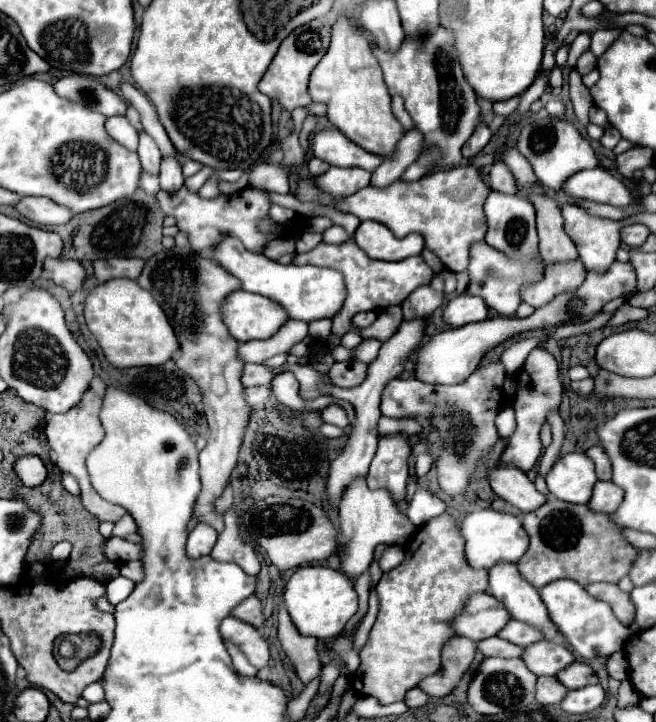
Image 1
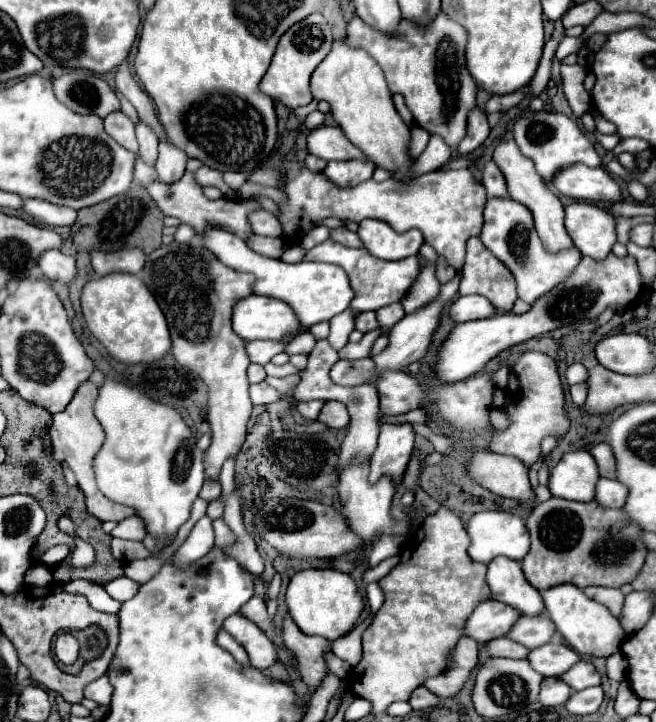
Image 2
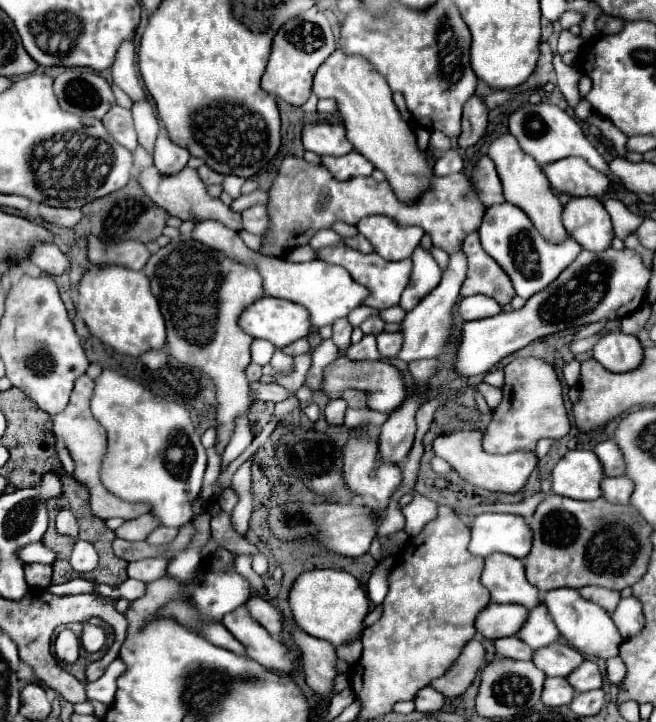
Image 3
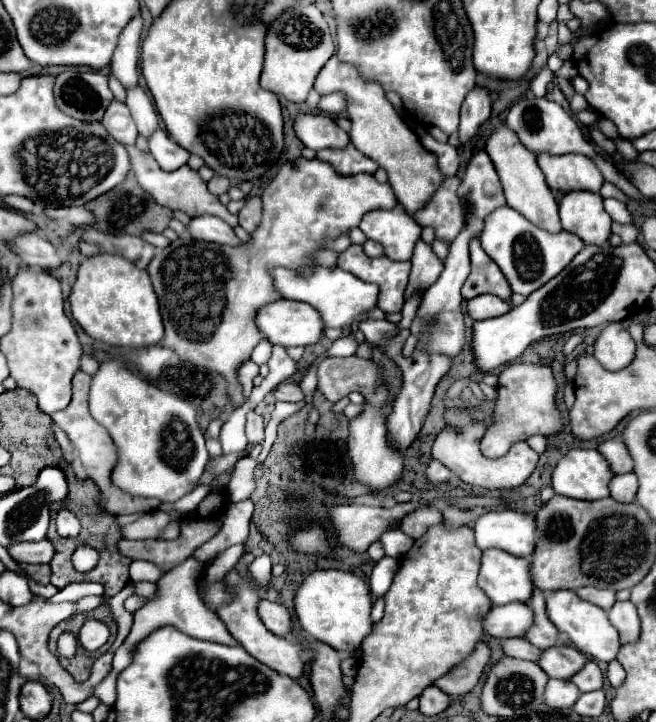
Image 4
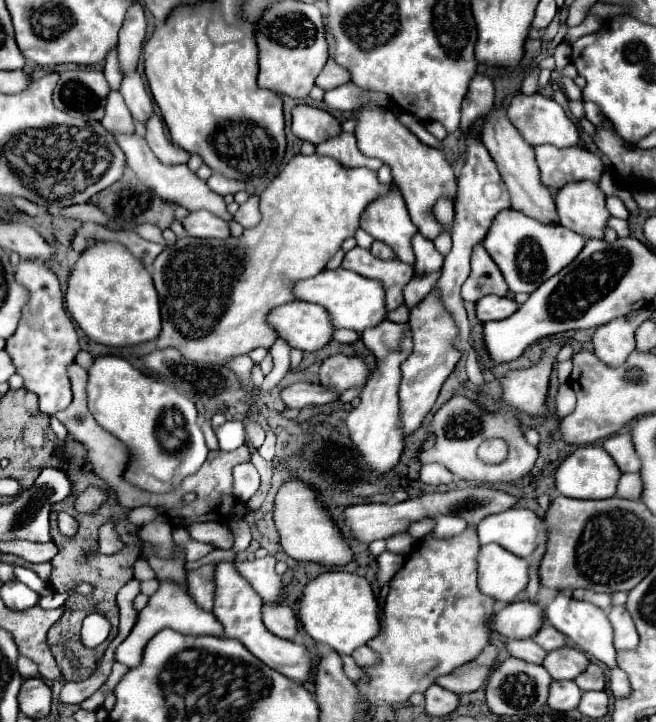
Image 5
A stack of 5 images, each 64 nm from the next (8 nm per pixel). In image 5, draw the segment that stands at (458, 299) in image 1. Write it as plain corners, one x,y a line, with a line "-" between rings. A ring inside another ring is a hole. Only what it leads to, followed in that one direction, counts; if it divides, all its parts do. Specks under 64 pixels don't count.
494,294
480,298
474,306
476,306
476,316
480,322
504,320
518,308
518,304
512,298
502,298
502,296
494,296

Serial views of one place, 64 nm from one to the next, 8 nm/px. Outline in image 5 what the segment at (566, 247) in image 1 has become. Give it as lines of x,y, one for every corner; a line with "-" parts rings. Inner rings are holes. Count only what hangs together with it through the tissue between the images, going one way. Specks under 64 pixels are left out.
492,108
488,118
484,118
482,126
482,144
490,152
492,160
496,162
500,176
508,188
510,194
510,204
514,210
542,222
548,226
558,226
558,214
556,214
556,204
548,188
540,180
540,170
534,160
534,148
524,142
520,132
508,122
506,118
506,108

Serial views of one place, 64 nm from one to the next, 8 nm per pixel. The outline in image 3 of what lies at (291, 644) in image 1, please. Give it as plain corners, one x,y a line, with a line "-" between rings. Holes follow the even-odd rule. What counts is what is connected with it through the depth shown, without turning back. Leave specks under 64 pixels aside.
298,628
290,630
290,638
302,654
302,670
306,674
306,684
318,696
328,696
332,690
332,680
336,676
334,664
338,660
332,644
326,640
308,636

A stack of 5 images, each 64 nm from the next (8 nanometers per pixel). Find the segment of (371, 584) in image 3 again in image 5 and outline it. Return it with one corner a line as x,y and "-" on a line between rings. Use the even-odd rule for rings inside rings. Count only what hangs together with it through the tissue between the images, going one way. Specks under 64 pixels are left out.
388,552
380,554
380,556
378,556
376,582
378,582
380,586
388,584
390,578
392,578
400,568
402,568
402,564
404,564
404,558
400,558
400,556
396,556
396,554
388,554

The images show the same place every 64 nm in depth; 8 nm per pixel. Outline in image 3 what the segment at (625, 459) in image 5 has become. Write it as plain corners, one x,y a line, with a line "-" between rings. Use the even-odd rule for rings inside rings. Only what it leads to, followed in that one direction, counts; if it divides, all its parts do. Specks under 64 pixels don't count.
612,440
600,442
600,444
594,448
594,454
600,458
606,476
622,476
622,474
624,474
622,454
620,454
618,446
616,446

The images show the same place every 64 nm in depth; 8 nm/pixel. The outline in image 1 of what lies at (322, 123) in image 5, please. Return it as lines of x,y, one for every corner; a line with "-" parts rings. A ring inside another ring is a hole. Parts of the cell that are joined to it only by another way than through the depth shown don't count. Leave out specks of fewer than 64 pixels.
336,128
318,132
312,142
312,152
316,158
338,168
364,168
374,172
384,162
382,156
356,146

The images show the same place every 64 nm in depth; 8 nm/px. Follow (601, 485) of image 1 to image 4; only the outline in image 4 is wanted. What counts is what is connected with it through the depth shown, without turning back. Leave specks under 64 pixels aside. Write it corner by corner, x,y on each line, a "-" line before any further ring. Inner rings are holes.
620,474
610,480
610,498
616,502
634,502
638,482
634,474

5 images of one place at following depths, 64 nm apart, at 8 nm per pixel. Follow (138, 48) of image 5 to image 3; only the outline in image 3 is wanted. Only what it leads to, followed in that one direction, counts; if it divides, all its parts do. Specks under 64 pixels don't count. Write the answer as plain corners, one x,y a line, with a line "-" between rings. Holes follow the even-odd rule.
132,40
124,42
124,46
118,50
116,62
112,64
112,76
114,76
114,84
118,88
122,88
130,96
130,100
134,100
134,102
146,100
146,90
144,90
144,86
138,78
138,72
136,72

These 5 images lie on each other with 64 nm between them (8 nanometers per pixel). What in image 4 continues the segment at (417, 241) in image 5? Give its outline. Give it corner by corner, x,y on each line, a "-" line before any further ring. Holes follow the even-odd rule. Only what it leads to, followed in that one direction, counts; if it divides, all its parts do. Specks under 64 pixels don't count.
422,240
416,242
412,256
412,274
404,298
410,300
414,294
422,294
428,286
432,286
438,280
440,274
442,274
442,262
436,258
436,254
430,250
428,244
424,244

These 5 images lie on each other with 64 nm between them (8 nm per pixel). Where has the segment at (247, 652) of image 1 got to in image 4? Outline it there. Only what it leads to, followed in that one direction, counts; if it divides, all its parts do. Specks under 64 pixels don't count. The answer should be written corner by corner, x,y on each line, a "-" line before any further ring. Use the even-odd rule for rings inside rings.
234,570
234,572
230,572
224,580
226,580
228,584
236,586
236,590
238,590
238,596
234,598
234,602
218,610
218,616
220,616
220,620
226,624
228,632
242,644
242,648
244,648
248,654
252,654
258,662
266,664
268,668
272,668
272,670
276,670
276,672
280,672
280,674
284,674
284,676
290,676
290,678
302,676
304,660
300,658
300,650
302,650
300,644
292,644
292,642
288,642
288,640
284,640
284,638
280,638
280,636
274,636
272,632
266,630
266,626
260,622
260,618
258,618
258,614
256,614
256,602
260,600
260,596
250,588
250,584
246,582
246,578
242,578
242,576

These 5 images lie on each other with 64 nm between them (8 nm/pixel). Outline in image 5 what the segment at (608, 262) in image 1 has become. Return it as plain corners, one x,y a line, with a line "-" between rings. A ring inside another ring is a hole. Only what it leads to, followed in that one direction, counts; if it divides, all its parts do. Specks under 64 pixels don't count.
576,182
564,186
556,196
560,224
586,238
604,238
610,212
604,206
606,196
594,182

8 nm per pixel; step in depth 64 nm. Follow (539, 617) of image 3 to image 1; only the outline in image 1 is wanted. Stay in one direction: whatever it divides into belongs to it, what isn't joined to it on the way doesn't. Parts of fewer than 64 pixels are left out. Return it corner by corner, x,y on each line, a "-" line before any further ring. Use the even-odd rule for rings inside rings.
510,620
510,622
498,632
498,636
504,638
504,640
508,640
508,642
512,642
512,644
516,644
516,646
522,646
522,648
526,648
526,646
532,644
532,642
542,640
542,634
540,634
536,628
524,624
524,622
520,622
520,620

